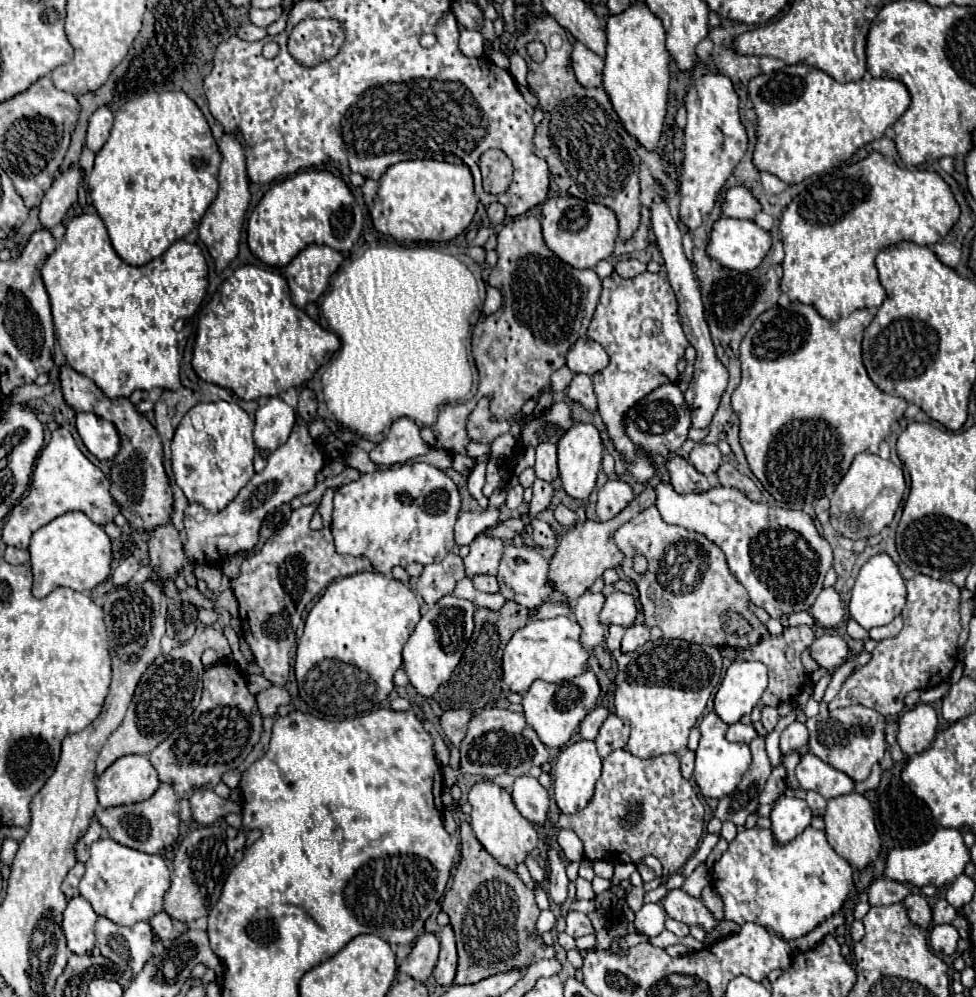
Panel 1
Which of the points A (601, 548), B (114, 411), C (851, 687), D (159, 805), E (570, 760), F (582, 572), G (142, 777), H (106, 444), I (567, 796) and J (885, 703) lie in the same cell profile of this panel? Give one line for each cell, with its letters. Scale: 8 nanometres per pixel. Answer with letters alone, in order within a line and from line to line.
A F
B
C J
D
E I
G
H

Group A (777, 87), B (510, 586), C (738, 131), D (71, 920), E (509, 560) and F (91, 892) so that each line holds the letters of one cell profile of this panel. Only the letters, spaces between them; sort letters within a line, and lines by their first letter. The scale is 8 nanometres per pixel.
A
B E
C
D
F

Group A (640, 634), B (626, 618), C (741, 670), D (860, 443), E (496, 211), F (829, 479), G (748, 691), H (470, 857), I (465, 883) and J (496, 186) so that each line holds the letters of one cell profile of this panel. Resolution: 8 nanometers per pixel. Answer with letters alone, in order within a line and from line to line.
A
B
C G
D F
E
H I
J

